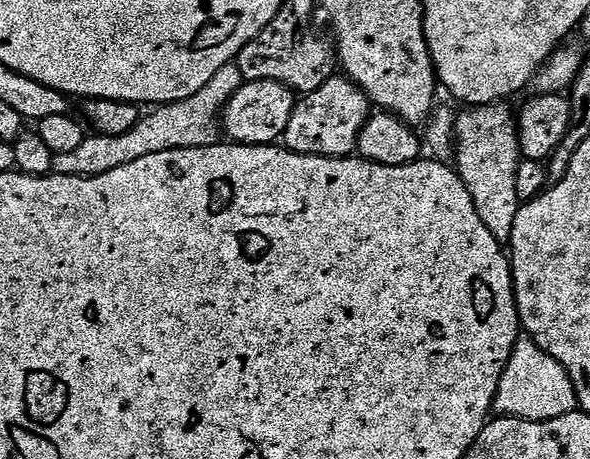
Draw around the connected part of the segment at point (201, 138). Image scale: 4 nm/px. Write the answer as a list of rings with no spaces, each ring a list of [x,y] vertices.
[[[236,63],[223,66],[203,90],[191,94],[191,98],[174,104],[158,104],[140,117],[127,134],[103,136],[89,134],[76,150],[53,157],[53,172],[59,176],[98,176],[118,166],[127,166],[147,154],[159,154],[176,148],[206,148],[219,140],[219,117],[225,111],[225,103],[240,90],[243,81]]]

